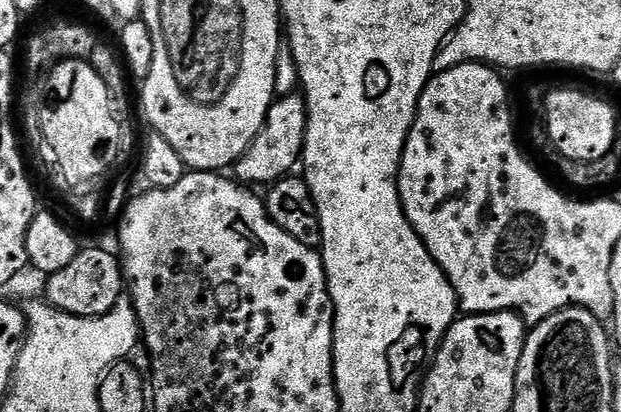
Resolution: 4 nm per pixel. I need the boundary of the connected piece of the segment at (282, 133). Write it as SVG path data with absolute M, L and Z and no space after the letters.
M295 92L285 96L275 97L270 111L266 113L266 119L262 121L262 127L258 129L258 135L249 139L246 151L242 159L235 161L232 166L233 177L239 183L250 188L265 187L273 184L279 178L285 178L291 173L293 166L299 165L306 139L306 100L301 93Z

